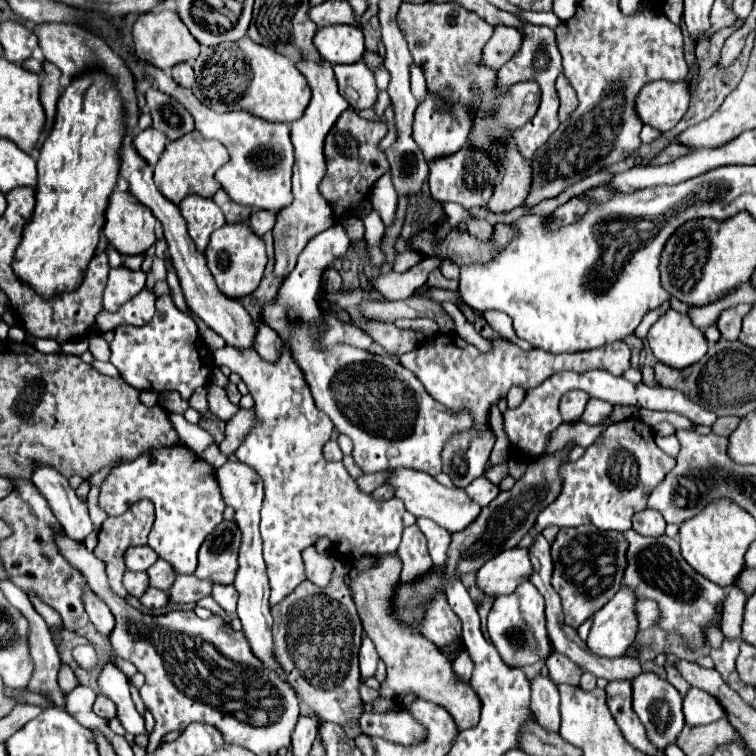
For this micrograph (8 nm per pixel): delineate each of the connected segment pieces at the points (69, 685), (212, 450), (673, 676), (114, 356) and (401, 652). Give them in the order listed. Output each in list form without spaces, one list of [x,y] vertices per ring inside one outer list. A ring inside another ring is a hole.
[[[63,664],[63,666],[61,666],[61,670],[59,670],[59,686],[61,686],[61,690],[71,692],[77,684],[79,684],[79,680],[75,678],[73,670],[71,670],[67,664]]]
[[[213,442],[211,446],[207,446],[205,448],[205,452],[203,452],[203,456],[201,456],[205,462],[211,462],[215,468],[219,468],[219,466],[223,466],[227,460],[229,460],[229,456],[223,456],[221,454],[221,450],[217,448],[217,444]]]
[[[665,662],[665,670],[667,670],[667,680],[669,680],[669,684],[673,684],[681,694],[685,694],[687,690],[689,690],[689,684],[687,684],[687,680],[677,672],[677,668],[673,668],[669,662]]]
[[[169,294],[157,298],[157,314],[145,326],[119,326],[111,342],[111,364],[119,370],[121,378],[135,390],[167,392],[175,390],[183,400],[189,400],[193,388],[209,382],[213,370],[210,350],[197,338],[195,322],[179,312]]]
[[[397,554],[383,556],[379,562],[373,558],[357,560],[349,572],[351,594],[357,612],[361,616],[363,630],[373,640],[379,658],[387,664],[387,680],[381,684],[381,696],[393,698],[401,692],[411,690],[419,698],[443,706],[453,716],[453,722],[459,732],[471,728],[473,724],[477,724],[481,704],[477,704],[477,696],[473,696],[473,688],[469,688],[469,682],[461,684],[459,680],[455,680],[451,662],[445,660],[441,650],[421,634],[397,622],[393,616],[391,600],[393,600],[393,590],[399,584],[399,572],[401,572],[401,560],[397,560]]]

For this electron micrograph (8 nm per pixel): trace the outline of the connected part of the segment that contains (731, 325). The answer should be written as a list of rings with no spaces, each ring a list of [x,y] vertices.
[[[737,304],[735,308],[729,308],[719,316],[717,328],[725,340],[737,340],[737,336],[741,332],[741,322],[751,308],[753,308],[753,304]]]

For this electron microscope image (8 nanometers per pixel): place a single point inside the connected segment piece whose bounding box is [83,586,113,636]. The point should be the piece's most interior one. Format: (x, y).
(98, 612)

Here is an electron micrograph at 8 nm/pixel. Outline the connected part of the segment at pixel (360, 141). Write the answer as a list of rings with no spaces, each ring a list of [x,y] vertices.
[[[353,108],[345,110],[337,124],[329,130],[325,138],[323,152],[327,160],[325,178],[319,184],[319,192],[333,204],[337,220],[355,214],[355,206],[367,198],[373,182],[389,170],[389,162],[383,150],[379,150],[379,140],[387,134],[387,124],[383,120],[371,122],[361,118]]]

